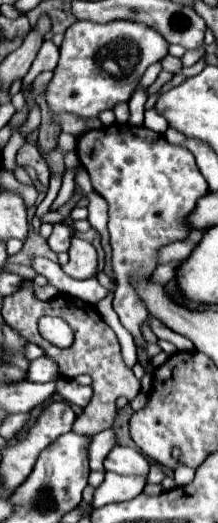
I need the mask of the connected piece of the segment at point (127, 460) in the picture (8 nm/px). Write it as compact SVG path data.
M115 445L111 453L105 457L105 469L119 473L119 475L135 475L145 477L149 475L149 461L145 455L141 455L133 447L121 447Z

